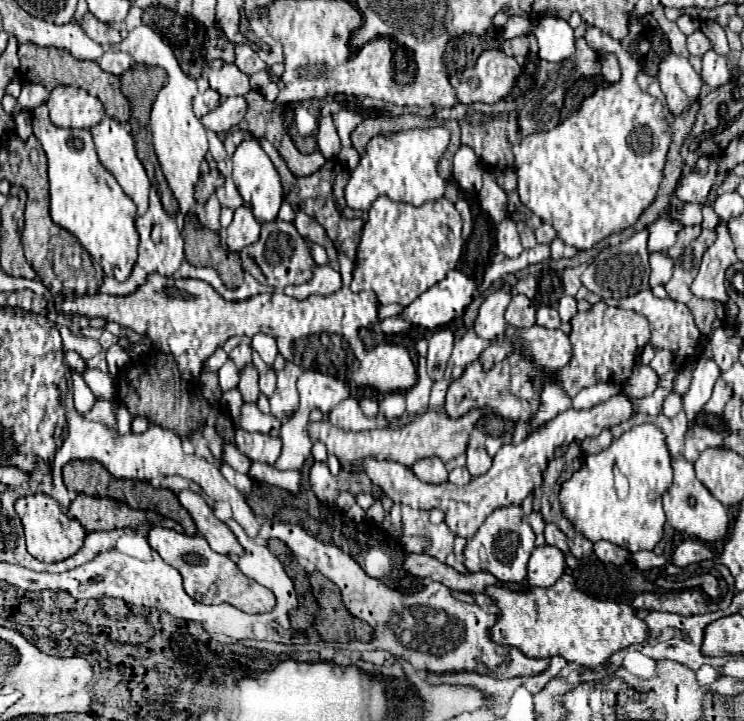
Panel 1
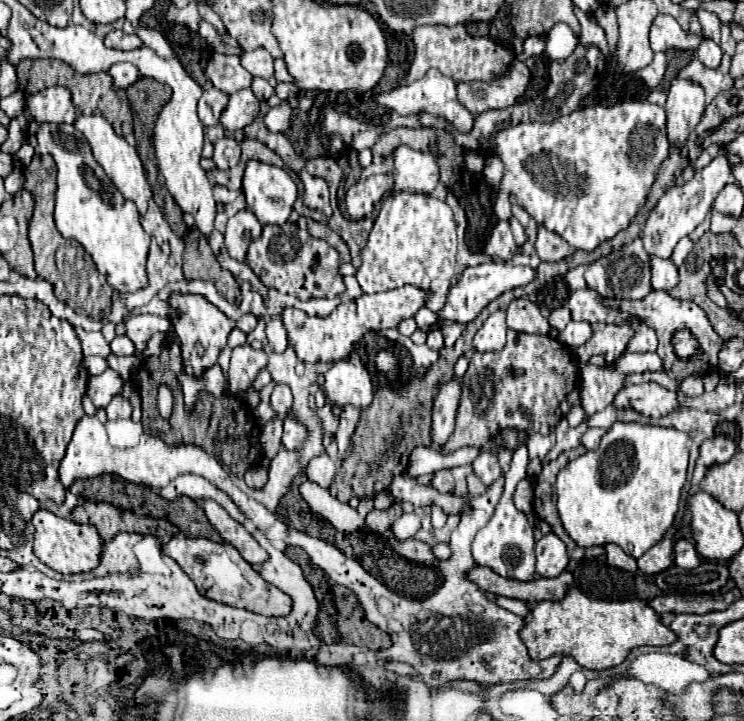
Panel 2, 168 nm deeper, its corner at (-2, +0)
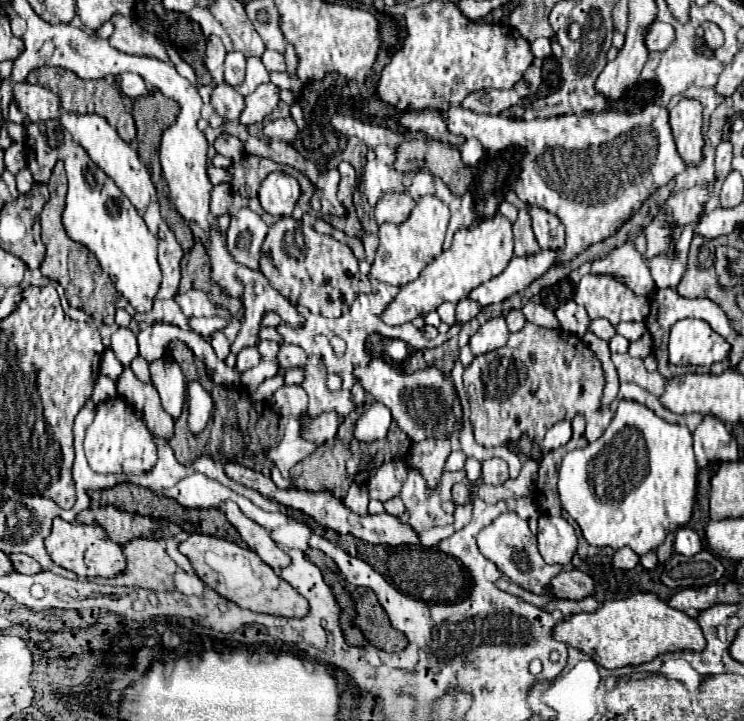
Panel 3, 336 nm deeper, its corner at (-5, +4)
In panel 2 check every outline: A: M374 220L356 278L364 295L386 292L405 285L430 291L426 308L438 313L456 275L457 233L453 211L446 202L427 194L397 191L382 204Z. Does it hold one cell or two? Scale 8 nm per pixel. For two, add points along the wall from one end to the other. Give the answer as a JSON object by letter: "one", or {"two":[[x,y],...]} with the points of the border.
{"A":"one"}

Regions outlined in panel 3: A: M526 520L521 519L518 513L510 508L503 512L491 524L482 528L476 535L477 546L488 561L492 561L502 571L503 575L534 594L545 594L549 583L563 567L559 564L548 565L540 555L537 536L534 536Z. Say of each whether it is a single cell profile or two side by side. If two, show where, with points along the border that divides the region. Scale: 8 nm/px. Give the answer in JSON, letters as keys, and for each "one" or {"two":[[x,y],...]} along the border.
{"A":"one"}

